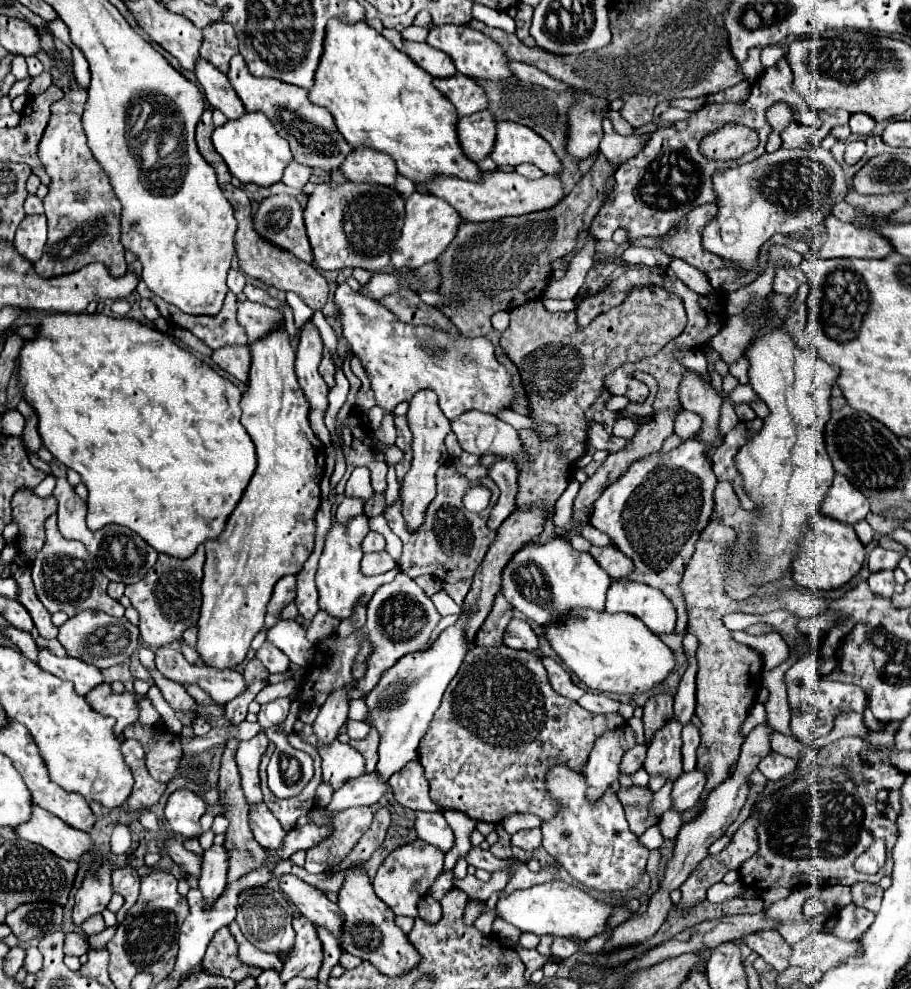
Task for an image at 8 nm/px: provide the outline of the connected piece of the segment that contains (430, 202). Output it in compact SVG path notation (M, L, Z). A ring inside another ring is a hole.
M413 192L405 202L405 224L401 228L401 236L391 250L393 268L395 270L403 270L403 268L417 270L423 264L435 260L457 234L459 222L461 222L461 218L459 218L457 210L453 210L445 200L441 200L433 194Z

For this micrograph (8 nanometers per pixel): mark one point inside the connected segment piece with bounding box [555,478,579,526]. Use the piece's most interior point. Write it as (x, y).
(564, 503)

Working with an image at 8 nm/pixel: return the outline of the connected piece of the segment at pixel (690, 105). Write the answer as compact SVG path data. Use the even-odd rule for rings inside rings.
M703 96L701 98L682 98L682 99L674 99L671 101L669 106L673 106L673 108L681 108L686 111L694 111L698 110L704 105L706 96Z

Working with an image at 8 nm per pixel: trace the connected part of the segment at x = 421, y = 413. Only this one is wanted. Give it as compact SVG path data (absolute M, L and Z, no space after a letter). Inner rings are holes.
M417 392L417 396L413 396L411 404L409 404L409 412L407 412L407 420L409 420L409 428L413 432L413 460L411 460L411 470L405 474L405 478L399 482L399 496L401 496L401 512L407 524L409 532L417 532L417 528L421 528L421 524L425 522L425 510L429 506L429 502L435 498L435 472L439 466L443 466L449 460L449 454L445 450L445 436L451 432L451 424L445 418L445 414L441 412L439 404L437 404L437 394L435 392Z

